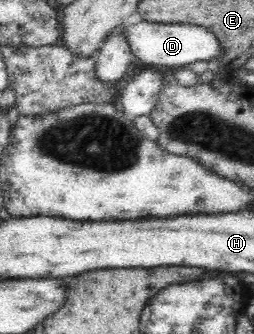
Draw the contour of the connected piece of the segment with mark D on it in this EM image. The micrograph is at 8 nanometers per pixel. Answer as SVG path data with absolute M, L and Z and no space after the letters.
M141 20L123 30L134 57L147 67L168 70L189 67L191 63L205 61L211 65L222 53L219 40L206 27L188 23L153 23Z

